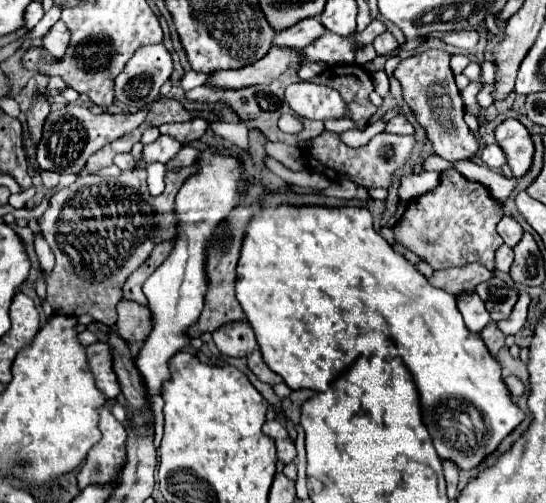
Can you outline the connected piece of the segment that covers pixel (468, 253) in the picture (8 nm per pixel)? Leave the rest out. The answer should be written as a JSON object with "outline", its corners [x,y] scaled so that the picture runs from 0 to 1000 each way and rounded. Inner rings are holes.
{"outline":[[[822,334],[808,342],[800,374],[745,406],[734,437],[720,453],[720,465],[727,485],[760,501],[797,537],[852,529],[859,521],[877,521],[892,537],[907,537],[907,497],[921,485],[907,449],[921,429],[921,414],[903,402],[885,366],[863,362],[837,338]]]}

